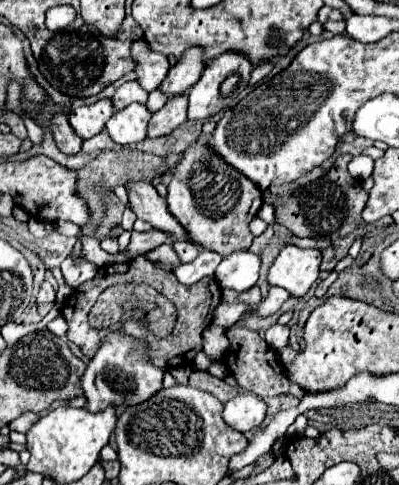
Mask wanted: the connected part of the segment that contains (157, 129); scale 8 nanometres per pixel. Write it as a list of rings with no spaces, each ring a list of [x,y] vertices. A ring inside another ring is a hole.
[[[177,94],[169,98],[167,104],[159,112],[153,114],[147,136],[157,138],[157,136],[165,136],[173,132],[179,124],[187,120],[187,104],[189,104],[189,98],[185,94]]]

